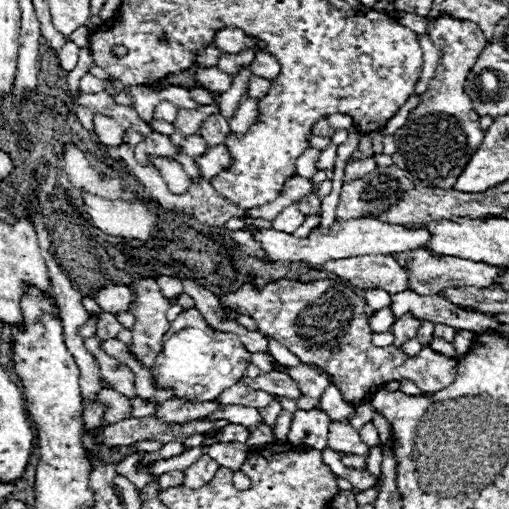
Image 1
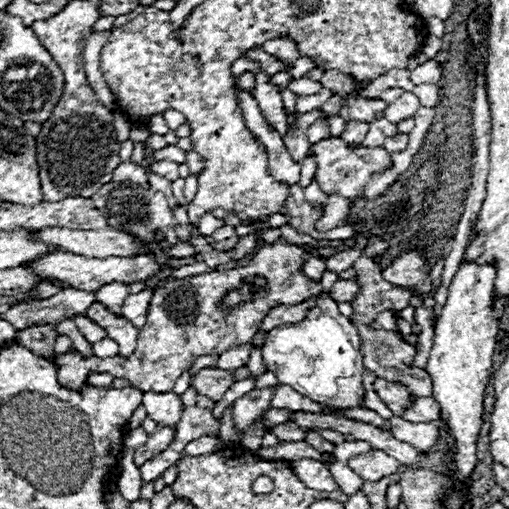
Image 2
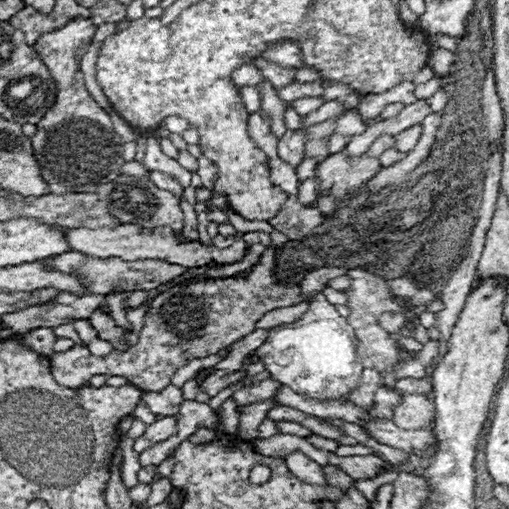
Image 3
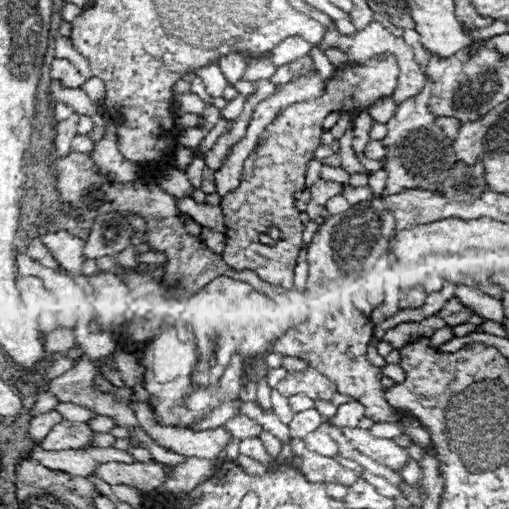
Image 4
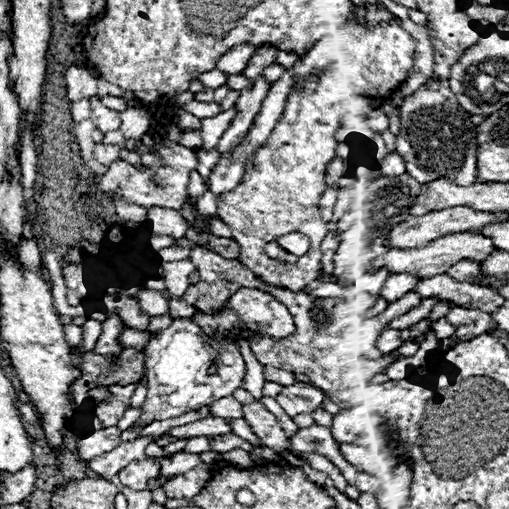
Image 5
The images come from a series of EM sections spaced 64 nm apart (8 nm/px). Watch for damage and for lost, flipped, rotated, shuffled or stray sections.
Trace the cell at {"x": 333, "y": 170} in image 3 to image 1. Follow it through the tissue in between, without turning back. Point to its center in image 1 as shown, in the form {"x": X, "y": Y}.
{"x": 157, "y": 146}

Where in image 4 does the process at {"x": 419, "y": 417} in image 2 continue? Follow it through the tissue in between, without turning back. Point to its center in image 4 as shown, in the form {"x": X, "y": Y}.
{"x": 40, "y": 426}

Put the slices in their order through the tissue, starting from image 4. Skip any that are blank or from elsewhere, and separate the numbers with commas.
4, 5, 2, 3, 1

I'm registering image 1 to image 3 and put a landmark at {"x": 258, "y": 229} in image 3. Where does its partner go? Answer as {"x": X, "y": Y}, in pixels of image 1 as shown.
{"x": 250, "y": 221}

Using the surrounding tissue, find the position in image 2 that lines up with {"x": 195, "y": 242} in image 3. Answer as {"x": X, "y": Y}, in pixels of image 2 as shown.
{"x": 187, "y": 236}

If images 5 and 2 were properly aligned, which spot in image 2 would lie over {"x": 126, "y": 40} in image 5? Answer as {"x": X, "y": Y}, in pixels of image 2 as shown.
{"x": 385, "y": 27}

